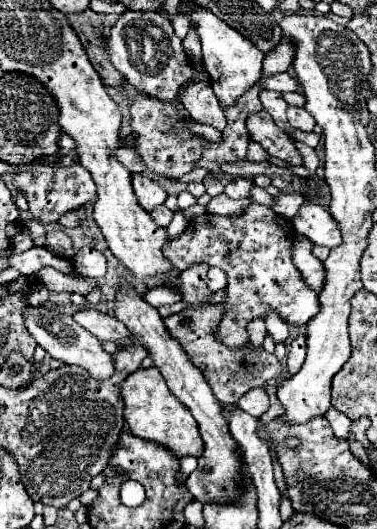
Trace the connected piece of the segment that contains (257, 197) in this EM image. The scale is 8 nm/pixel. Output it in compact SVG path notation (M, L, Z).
M256 185L251 190L250 197L254 200L254 202L269 206L270 208L272 208L273 204L275 204L275 199L273 198L273 196Z

